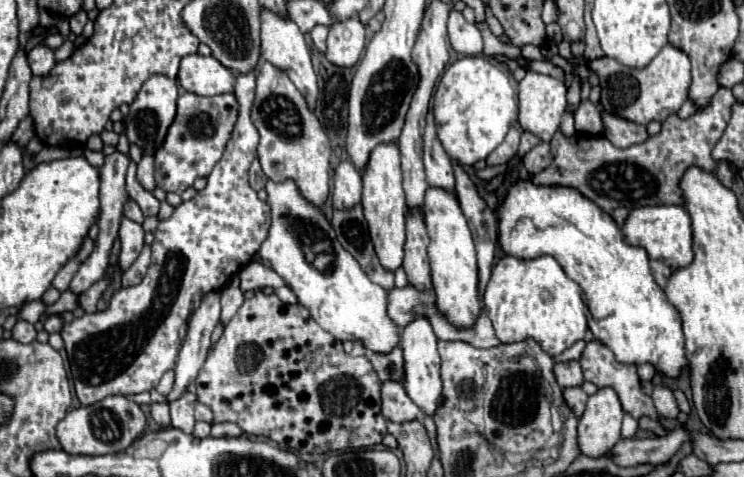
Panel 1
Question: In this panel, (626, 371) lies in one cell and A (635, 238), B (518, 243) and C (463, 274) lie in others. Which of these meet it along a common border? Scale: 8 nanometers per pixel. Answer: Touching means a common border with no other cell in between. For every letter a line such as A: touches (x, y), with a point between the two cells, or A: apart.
A: apart
B: touches (613, 353)
C: apart

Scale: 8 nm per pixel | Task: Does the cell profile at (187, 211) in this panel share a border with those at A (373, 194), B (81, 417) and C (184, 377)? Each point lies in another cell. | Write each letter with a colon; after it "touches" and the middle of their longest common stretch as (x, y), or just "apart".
A: apart
B: touches (106, 397)
C: touches (187, 323)

